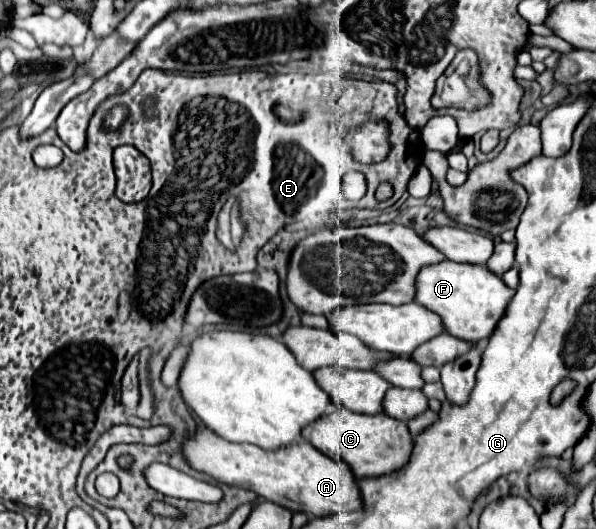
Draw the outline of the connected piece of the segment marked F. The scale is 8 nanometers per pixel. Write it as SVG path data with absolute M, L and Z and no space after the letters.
M443 260L419 272L415 300L425 308L433 310L435 314L439 314L449 334L463 340L483 342L495 332L497 322L503 318L507 304L511 302L513 296L515 290L509 288L503 282L503 278L493 274L487 266Z

